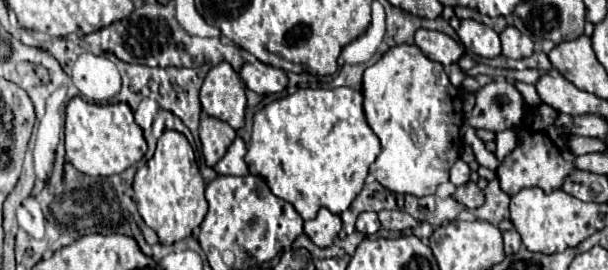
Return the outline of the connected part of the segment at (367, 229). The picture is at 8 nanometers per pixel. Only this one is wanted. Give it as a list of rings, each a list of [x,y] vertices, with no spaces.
[[[363,212],[363,214],[359,214],[359,218],[357,218],[357,230],[361,234],[369,234],[371,236],[379,228],[381,226],[379,226],[379,220],[377,220],[377,212]]]

